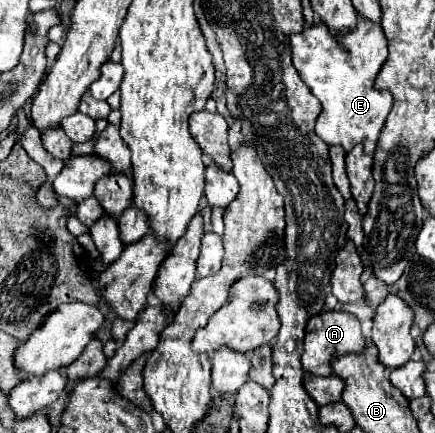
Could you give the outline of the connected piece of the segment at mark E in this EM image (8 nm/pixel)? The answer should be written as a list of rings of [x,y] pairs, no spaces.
[[[360,19],[352,33],[332,37],[328,27],[320,23],[292,35],[290,47],[294,67],[322,103],[322,113],[316,119],[316,135],[320,135],[326,145],[340,145],[344,151],[350,151],[354,145],[362,143],[364,153],[372,155],[384,127],[384,119],[392,107],[390,91],[374,89],[380,67],[388,59],[388,41],[382,27]]]

